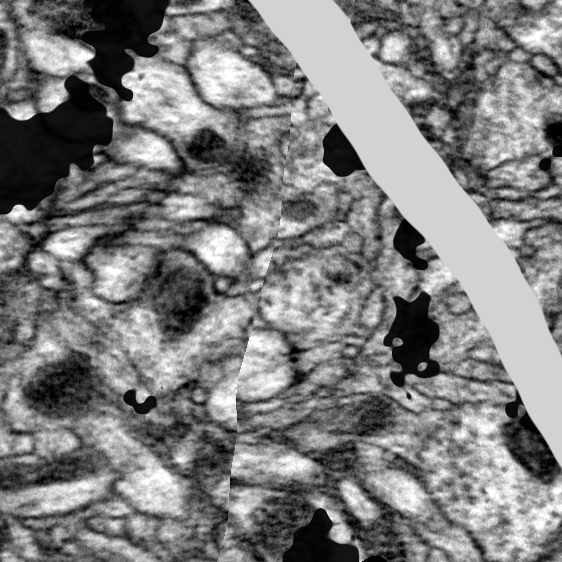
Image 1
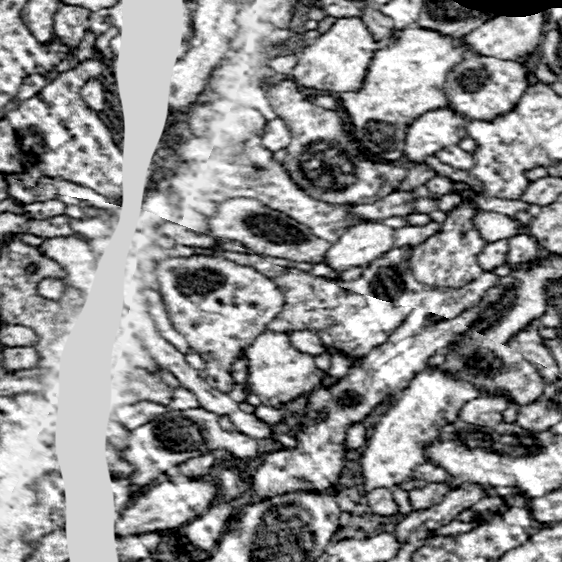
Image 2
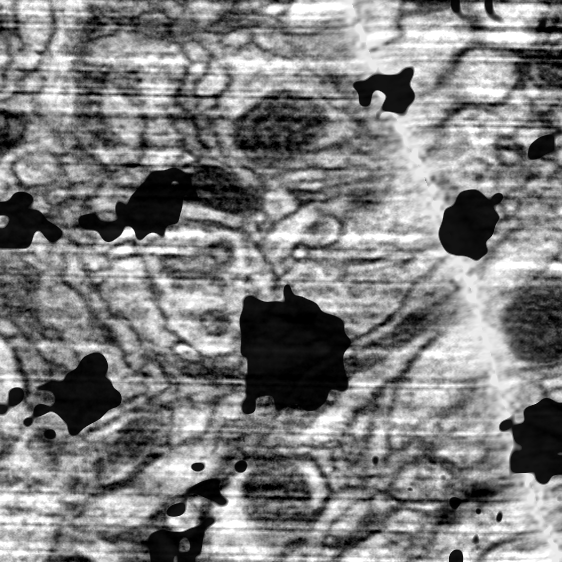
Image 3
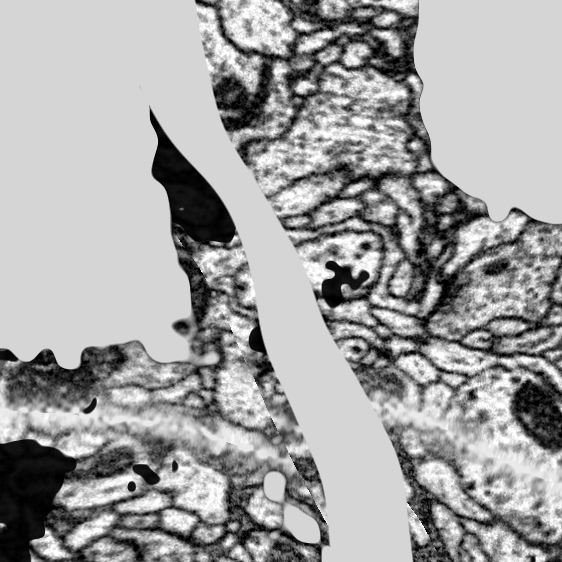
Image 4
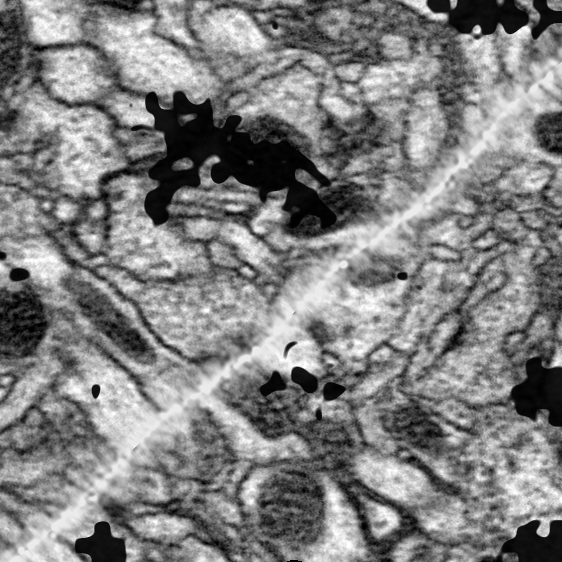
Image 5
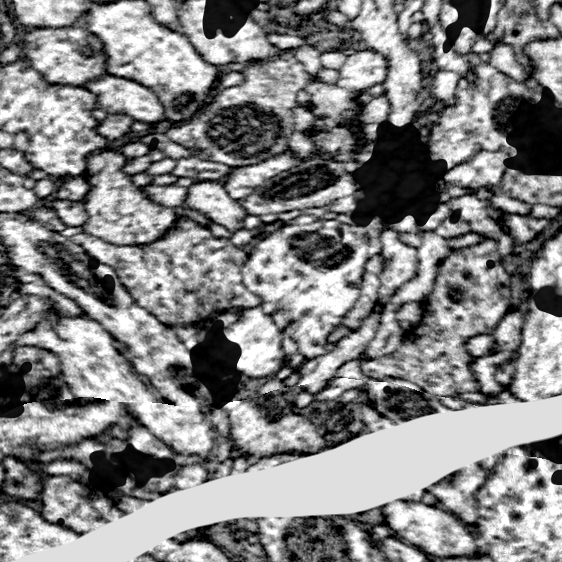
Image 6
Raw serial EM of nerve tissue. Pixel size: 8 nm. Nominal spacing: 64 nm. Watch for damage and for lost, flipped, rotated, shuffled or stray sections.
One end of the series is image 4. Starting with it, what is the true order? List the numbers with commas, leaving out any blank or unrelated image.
4, 1, 2, 6, 5, 3

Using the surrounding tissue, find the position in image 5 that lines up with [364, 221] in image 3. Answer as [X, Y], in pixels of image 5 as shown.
[183, 242]

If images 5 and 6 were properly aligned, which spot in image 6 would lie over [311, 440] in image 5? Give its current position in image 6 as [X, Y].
[312, 420]

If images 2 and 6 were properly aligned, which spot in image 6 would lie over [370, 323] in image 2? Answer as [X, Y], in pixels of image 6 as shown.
[155, 291]

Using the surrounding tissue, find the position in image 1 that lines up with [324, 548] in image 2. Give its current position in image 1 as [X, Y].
[238, 532]

